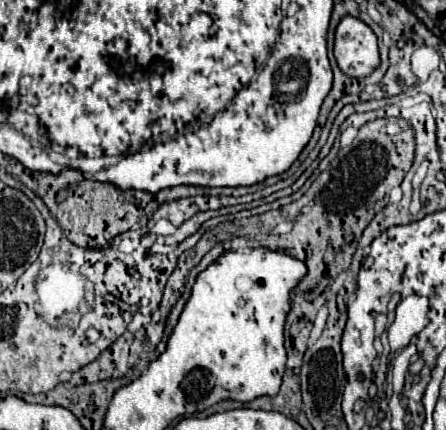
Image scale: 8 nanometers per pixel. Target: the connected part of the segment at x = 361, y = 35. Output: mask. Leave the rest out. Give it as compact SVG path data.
M344 16L336 28L334 56L344 74L352 78L366 78L380 64L378 38L360 18Z

